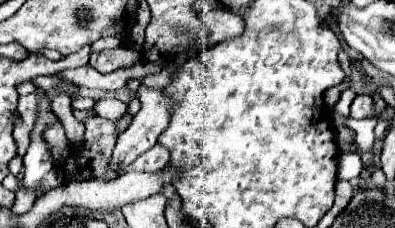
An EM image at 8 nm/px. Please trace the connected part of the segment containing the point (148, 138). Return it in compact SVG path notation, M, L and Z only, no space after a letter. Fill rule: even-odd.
M141 88L139 100L141 100L141 110L133 118L131 126L117 138L117 144L109 162L109 172L99 180L115 180L119 176L115 168L117 166L123 168L131 164L139 154L153 148L157 144L159 134L167 128L171 100L163 94L163 90Z

